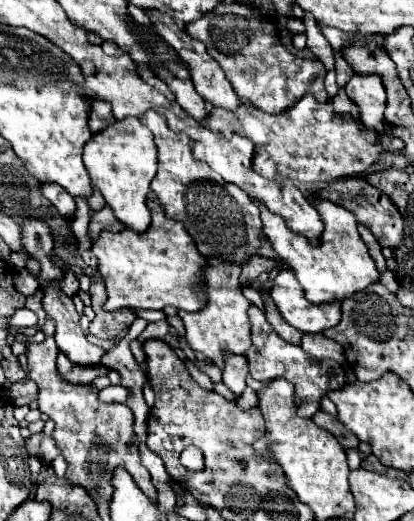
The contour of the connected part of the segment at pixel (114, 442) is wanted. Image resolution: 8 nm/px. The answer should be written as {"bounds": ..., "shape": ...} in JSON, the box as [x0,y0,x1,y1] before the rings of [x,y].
{"bounds":[26,336,156,500],"shape":[[[52,336],[36,344],[28,340],[26,358],[30,366],[30,378],[38,384],[38,410],[54,420],[56,428],[52,438],[58,442],[64,460],[68,462],[66,480],[70,484],[80,484],[88,492],[96,490],[100,496],[110,500],[110,474],[114,466],[126,468],[138,488],[148,494],[150,500],[156,500],[154,486],[150,482],[148,470],[140,464],[138,438],[134,434],[134,416],[126,404],[106,404],[98,398],[98,388],[94,384],[72,384],[66,382],[56,366],[58,346]]]}

